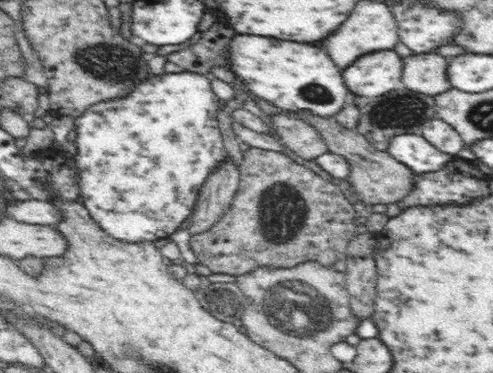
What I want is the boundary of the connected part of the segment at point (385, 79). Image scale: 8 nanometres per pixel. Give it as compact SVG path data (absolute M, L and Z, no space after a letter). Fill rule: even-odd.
M382 50L362 54L342 69L342 77L350 94L365 100L402 87L402 71L402 57L394 50Z

